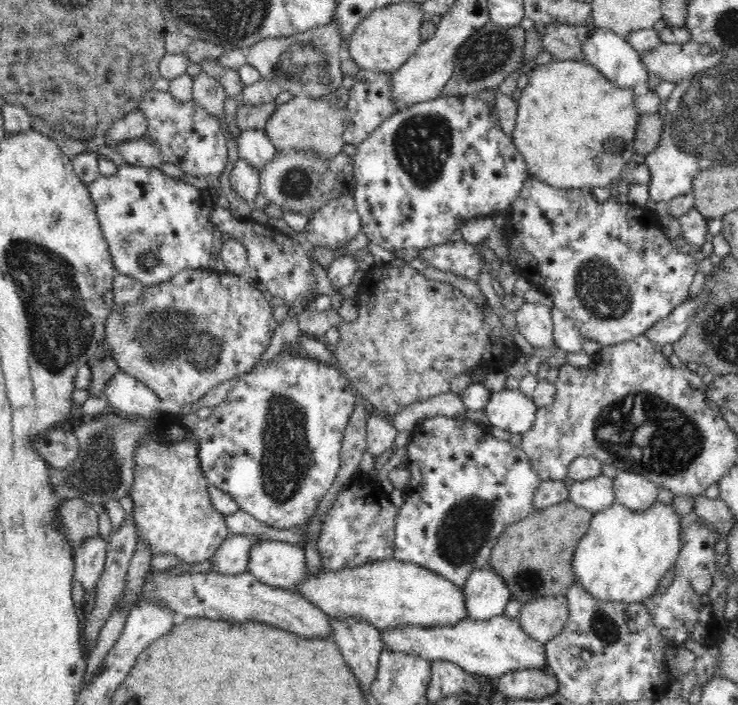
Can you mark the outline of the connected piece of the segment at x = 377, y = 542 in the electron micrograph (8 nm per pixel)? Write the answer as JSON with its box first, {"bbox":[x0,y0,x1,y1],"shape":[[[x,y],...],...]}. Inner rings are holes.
{"bbox":[317,474,398,571],"shape":[[[354,474],[350,483],[332,502],[321,524],[317,549],[322,560],[322,569],[339,571],[364,566],[374,561],[392,559],[394,554],[394,527],[398,508],[386,492],[381,492],[379,481],[373,482],[362,474]]]}

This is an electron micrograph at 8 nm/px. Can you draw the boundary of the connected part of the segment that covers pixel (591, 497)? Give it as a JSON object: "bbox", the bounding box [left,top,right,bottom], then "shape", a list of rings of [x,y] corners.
{"bbox":[569,474,615,515],"shape":[[[600,474],[590,480],[574,481],[569,489],[569,499],[594,515],[602,512],[615,502],[613,480]]]}

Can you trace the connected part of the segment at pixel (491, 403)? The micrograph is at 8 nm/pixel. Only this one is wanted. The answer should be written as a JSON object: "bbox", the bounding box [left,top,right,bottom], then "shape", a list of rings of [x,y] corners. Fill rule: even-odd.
{"bbox":[484,389,537,435],"shape":[[[504,389],[490,395],[484,413],[490,420],[489,425],[522,435],[534,426],[537,410],[533,399],[519,389]]]}

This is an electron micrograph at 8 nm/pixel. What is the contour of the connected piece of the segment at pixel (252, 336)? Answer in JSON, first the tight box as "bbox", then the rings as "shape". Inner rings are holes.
{"bbox":[104,268,279,406],"shape":[[[210,268],[181,270],[170,280],[161,282],[158,285],[145,286],[142,291],[142,296],[140,296],[140,299],[136,300],[136,302],[124,304],[124,306],[120,306],[120,308],[113,308],[113,312],[108,316],[104,328],[104,350],[114,357],[114,361],[116,361],[119,370],[143,382],[160,397],[160,400],[170,400],[170,402],[176,402],[176,404],[182,404],[182,406],[196,404],[196,402],[202,400],[202,398],[206,396],[206,393],[210,392],[215,386],[230,380],[230,378],[244,375],[259,364],[259,361],[265,356],[269,346],[268,344],[270,344],[270,340],[272,340],[276,328],[279,326],[278,322],[274,319],[272,308],[273,307],[264,299],[262,291],[250,287],[250,285],[244,282],[244,279],[238,275],[228,272],[218,273],[218,271],[211,270]]]}

